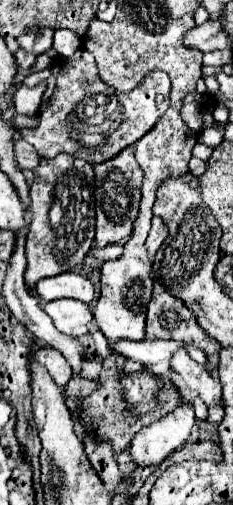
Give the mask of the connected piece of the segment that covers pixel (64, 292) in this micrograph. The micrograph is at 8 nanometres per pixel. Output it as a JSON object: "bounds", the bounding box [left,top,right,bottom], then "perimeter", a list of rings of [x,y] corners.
{"bounds":[35,272,93,304],"perimeter":[[[63,272],[51,278],[39,280],[35,284],[35,292],[43,304],[57,298],[75,298],[81,302],[93,300],[93,284],[85,276],[73,274],[73,272]]]}

